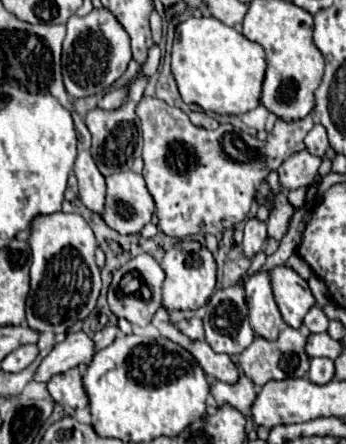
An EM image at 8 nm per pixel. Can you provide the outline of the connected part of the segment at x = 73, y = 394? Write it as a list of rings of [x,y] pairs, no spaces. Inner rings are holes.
[[[78,368],[62,372],[60,376],[54,376],[48,382],[48,390],[50,390],[50,396],[54,398],[54,402],[64,406],[64,410],[68,410],[68,412],[88,406],[88,394],[84,390]]]

